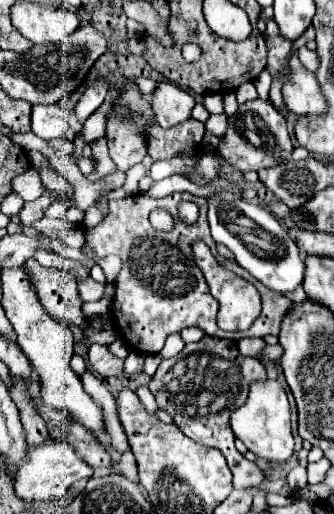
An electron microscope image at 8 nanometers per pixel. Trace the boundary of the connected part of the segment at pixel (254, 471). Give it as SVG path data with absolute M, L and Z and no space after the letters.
M202 337L198 343L188 343L184 351L174 359L164 359L150 381L150 391L154 393L158 407L170 413L174 425L182 429L186 437L192 437L196 443L216 447L228 461L228 467L234 475L232 483L236 489L246 487L262 487L268 492L282 496L291 495L286 477L299 462L292 457L284 464L272 465L266 477L256 463L250 463L238 449L234 447L234 433L230 429L230 415L240 405L246 403L248 389L254 381L266 381L264 365L254 357L242 357L236 341Z

